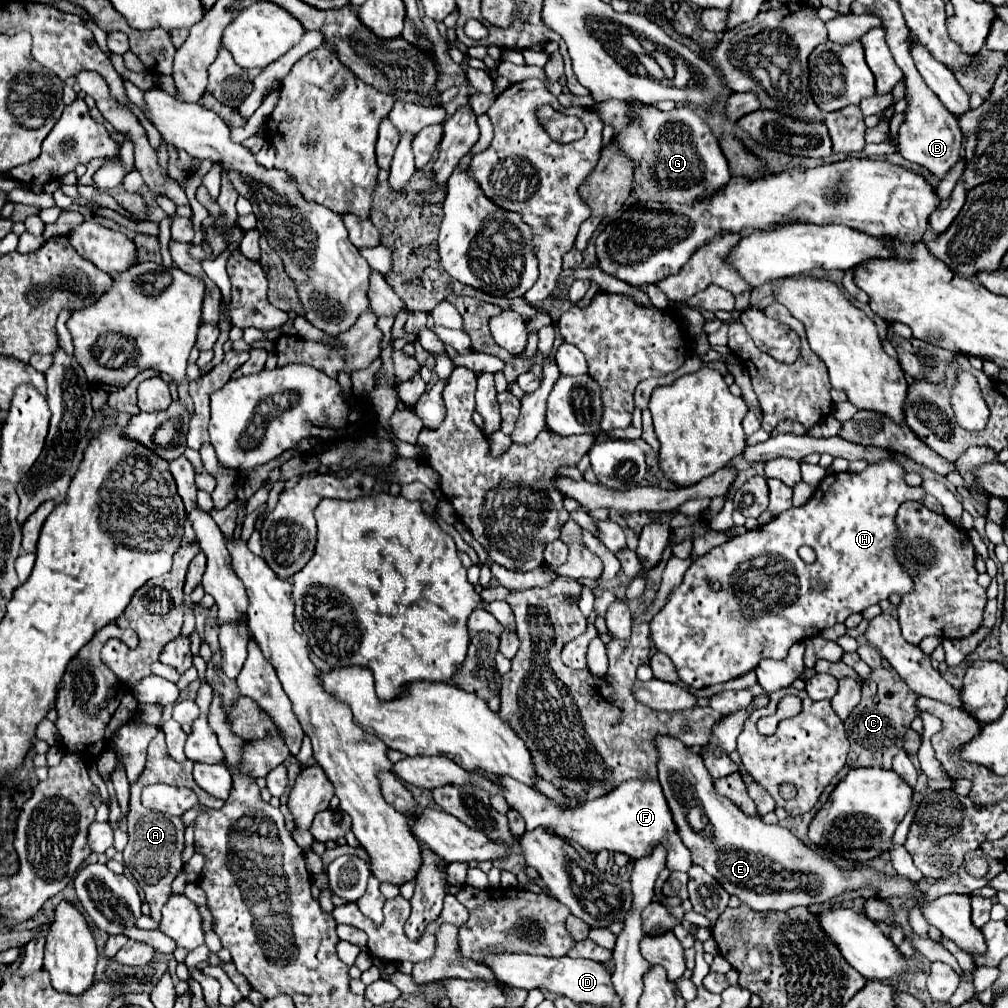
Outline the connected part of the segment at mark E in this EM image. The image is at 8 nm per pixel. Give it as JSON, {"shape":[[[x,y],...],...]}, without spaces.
{"shape":[[[658,736],[658,752],[658,782],[672,810],[678,834],[684,846],[692,852],[692,862],[702,866],[730,896],[736,896],[752,910],[766,912],[824,904],[846,890],[868,884],[876,886],[878,896],[882,898],[914,896],[918,904],[924,900],[924,894],[914,888],[914,882],[902,876],[886,878],[866,866],[842,872],[832,862],[806,848],[790,830],[782,826],[768,826],[758,816],[742,814],[728,798],[722,798],[714,790],[712,776],[708,774],[702,758],[688,752],[676,738]]]}

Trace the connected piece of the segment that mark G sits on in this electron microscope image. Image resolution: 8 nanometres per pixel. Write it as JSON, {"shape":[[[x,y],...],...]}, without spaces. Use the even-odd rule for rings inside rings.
{"shape":[[[606,100],[596,104],[594,110],[604,124],[614,126],[622,150],[636,162],[632,192],[638,196],[638,202],[690,202],[726,186],[730,180],[728,160],[706,122],[690,108],[660,112],[652,104],[642,104],[638,106],[640,120],[628,120],[628,106],[628,102]]]}

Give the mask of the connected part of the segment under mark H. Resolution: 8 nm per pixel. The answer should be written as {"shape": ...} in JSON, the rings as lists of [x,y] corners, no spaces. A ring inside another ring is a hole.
{"shape":[[[896,460],[870,464],[862,474],[830,474],[816,486],[816,492],[804,506],[790,508],[768,522],[768,526],[736,536],[692,562],[682,582],[668,594],[666,604],[650,622],[656,648],[672,658],[680,680],[692,688],[734,680],[756,668],[760,660],[784,658],[794,642],[816,636],[824,628],[844,622],[850,614],[890,598],[890,594],[910,594],[914,590],[914,578],[902,570],[896,558],[896,544],[900,538],[896,510],[906,500],[918,500],[936,514],[944,514],[944,510],[922,488],[910,488],[902,476],[904,470]],[[800,544],[816,552],[814,564],[800,560]],[[710,578],[722,584],[720,590],[710,586]]]}

